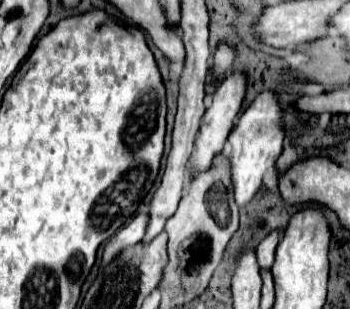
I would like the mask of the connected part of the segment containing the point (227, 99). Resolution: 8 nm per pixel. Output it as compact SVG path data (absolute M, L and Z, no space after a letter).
M237 71L233 75L229 75L213 93L213 101L211 105L207 107L205 115L203 115L203 121L201 121L201 127L199 127L199 133L195 137L195 149L189 157L189 163L187 163L187 169L189 173L201 173L201 171L209 171L211 165L213 165L213 159L215 155L219 155L223 151L223 145L225 145L225 139L233 127L233 119L237 117L239 109L241 109L241 101L243 101L243 95L245 95L245 85L247 85L247 77L245 73Z

